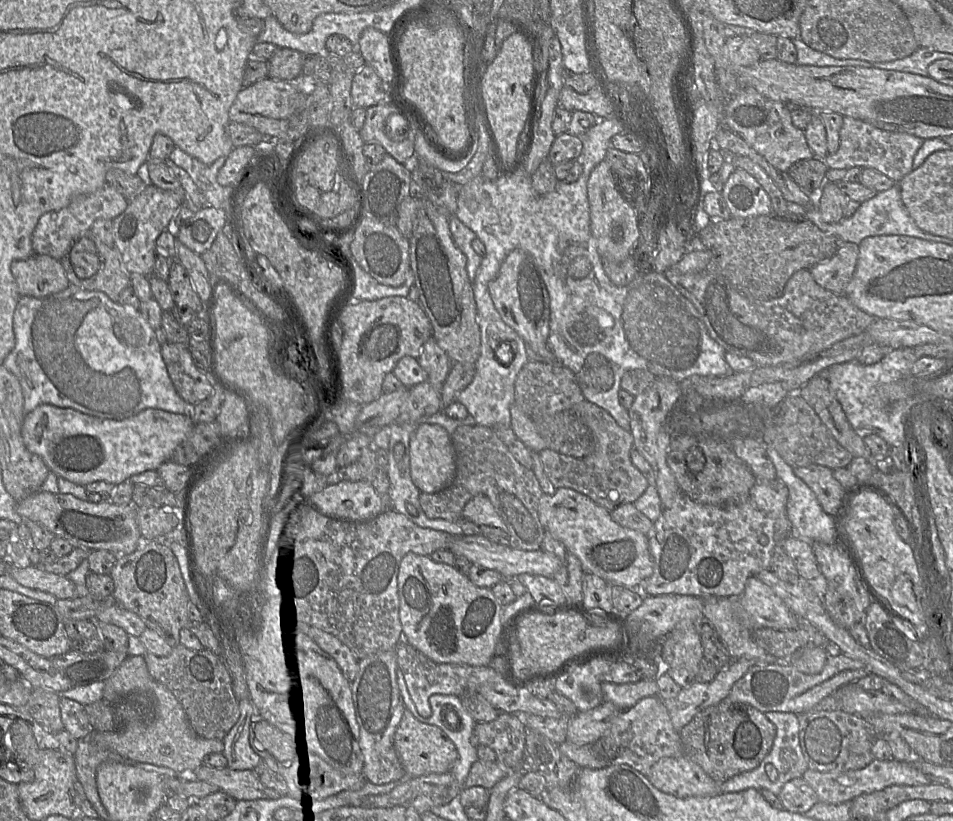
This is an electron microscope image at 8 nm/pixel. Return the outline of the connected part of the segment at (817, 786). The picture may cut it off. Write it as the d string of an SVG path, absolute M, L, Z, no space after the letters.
M915 757L908 761L897 761L893 758L885 761L874 759L863 769L842 772L821 773L808 769L803 774L802 779L816 792L819 802L837 805L851 801L862 794L881 791L892 785L917 786L930 784L929 779L915 766L916 760Z

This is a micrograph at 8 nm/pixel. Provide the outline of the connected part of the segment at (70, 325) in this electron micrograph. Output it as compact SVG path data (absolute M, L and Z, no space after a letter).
M70 283L65 290L45 298L20 296L13 315L13 330L15 335L15 346L7 355L2 365L15 375L21 384L24 398L24 417L27 413L30 413L37 406L42 404L49 404L59 408L71 408L90 416L112 420L124 420L130 418L147 408L161 409L175 414L190 416L194 405L184 401L175 390L167 372L161 354L161 345L156 339L155 331L139 309L115 303L103 292L84 290Z

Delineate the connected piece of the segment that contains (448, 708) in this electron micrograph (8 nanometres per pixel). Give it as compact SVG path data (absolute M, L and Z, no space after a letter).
M399 667L397 669L396 674L397 674L398 687L405 707L409 711L411 711L411 713L415 716L415 718L420 722L424 724L434 725L440 728L455 744L458 752L458 759L455 762L450 772L452 773L458 784L463 788L472 765L478 760L477 748L471 743L472 733L477 722L465 709L465 707L462 704L462 701L460 700L460 697L456 695L434 694L430 696L429 703L431 706L432 714L428 718L421 716L415 706L415 703L411 698L407 684L404 680L402 670Z

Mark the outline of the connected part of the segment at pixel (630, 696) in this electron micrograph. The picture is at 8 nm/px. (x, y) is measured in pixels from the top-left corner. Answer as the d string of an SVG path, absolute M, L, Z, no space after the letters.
M654 679L625 684L602 682L601 690L604 701L613 703L619 710L633 707L644 697L658 695L658 686Z

